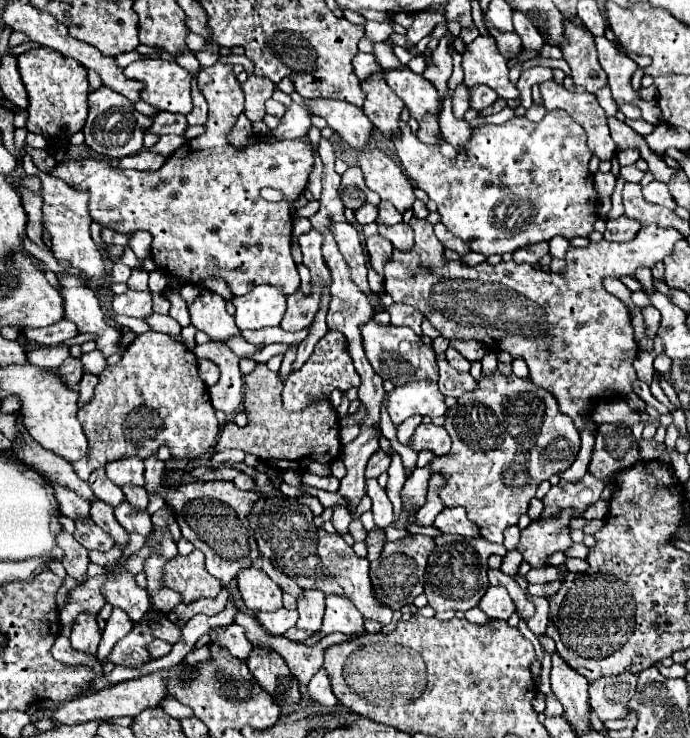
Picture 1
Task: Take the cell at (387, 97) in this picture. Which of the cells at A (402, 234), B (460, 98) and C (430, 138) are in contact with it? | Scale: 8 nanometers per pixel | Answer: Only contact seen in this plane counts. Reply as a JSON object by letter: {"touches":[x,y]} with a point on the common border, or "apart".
{"A":"apart","B":"apart","C":"apart"}

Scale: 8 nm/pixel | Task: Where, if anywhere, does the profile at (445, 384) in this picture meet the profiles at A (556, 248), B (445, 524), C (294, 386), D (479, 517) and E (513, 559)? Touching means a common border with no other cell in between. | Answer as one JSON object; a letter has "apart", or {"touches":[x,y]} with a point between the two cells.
{"A":"apart","B":"apart","C":"apart","D":{"touches":[468,390]},"E":"apart"}

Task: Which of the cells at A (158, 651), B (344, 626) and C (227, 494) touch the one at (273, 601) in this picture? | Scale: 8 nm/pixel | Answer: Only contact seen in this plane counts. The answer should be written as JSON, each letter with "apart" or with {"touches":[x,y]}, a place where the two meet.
{"A":"apart","B":"apart","C":{"touches":[243,569]}}

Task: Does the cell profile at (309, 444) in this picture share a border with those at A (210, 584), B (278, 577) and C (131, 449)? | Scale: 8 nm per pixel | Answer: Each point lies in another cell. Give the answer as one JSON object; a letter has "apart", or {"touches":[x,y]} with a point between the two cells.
{"A":"apart","B":"apart","C":{"touches":[217,439]}}

